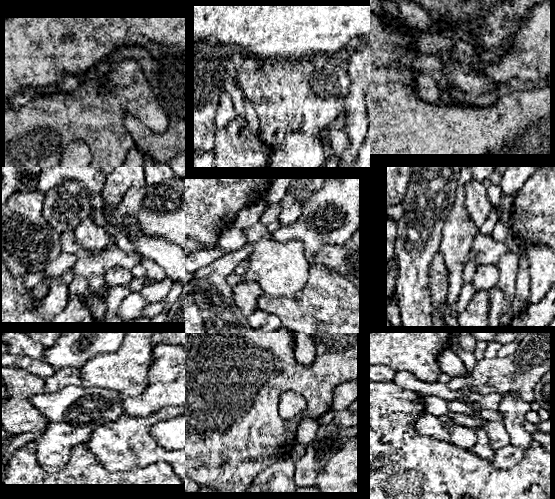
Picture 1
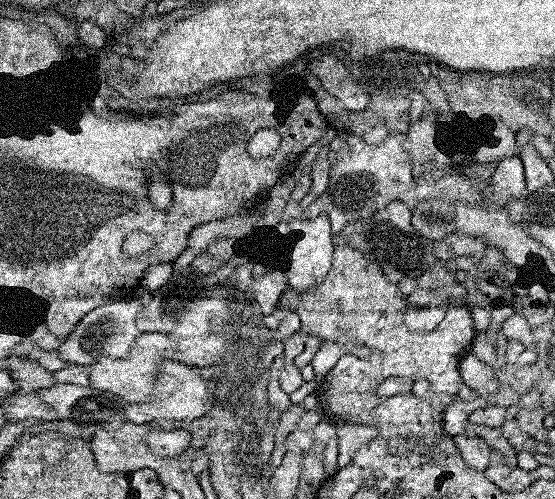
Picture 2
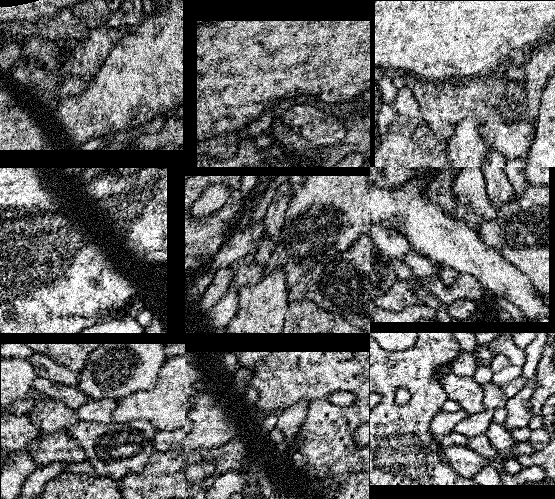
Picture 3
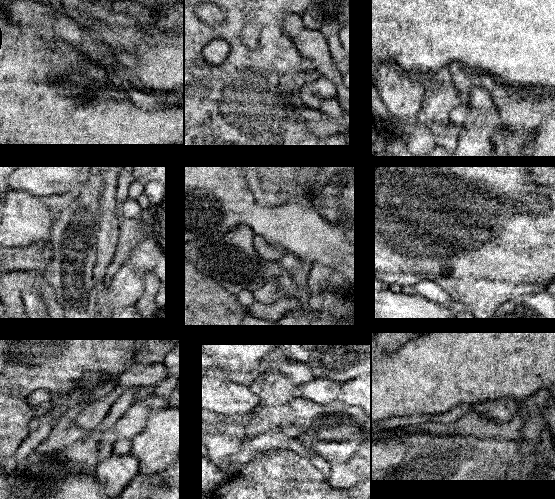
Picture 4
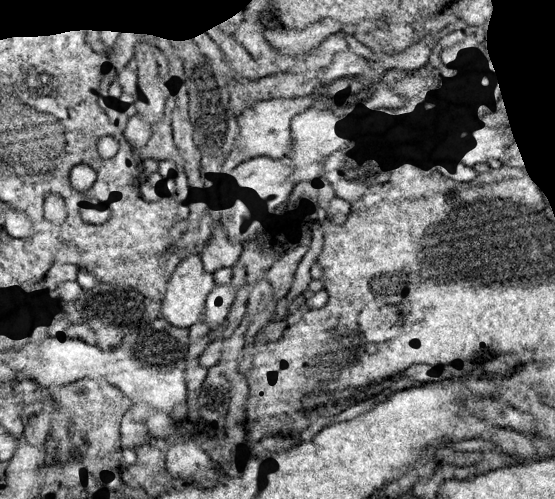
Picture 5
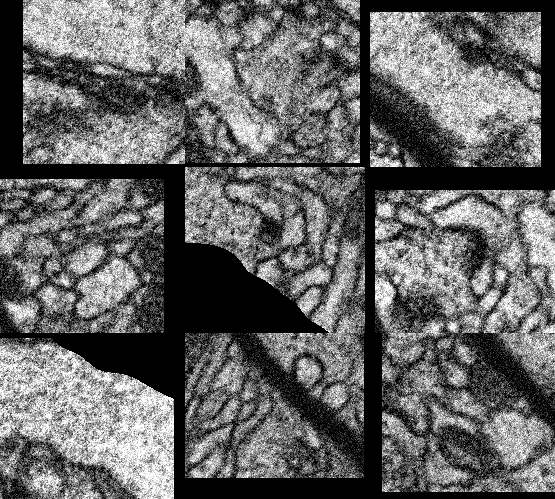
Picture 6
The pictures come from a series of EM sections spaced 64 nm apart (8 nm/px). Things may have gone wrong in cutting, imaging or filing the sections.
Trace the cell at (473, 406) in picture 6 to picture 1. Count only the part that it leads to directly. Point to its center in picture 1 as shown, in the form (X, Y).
(64, 377)

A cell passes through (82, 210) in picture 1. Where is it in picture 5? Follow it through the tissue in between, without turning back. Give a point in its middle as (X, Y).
(83, 330)

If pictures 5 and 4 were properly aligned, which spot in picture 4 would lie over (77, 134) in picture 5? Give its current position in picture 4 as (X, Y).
(208, 95)

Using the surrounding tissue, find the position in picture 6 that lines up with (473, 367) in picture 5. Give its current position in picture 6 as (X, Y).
(490, 51)

